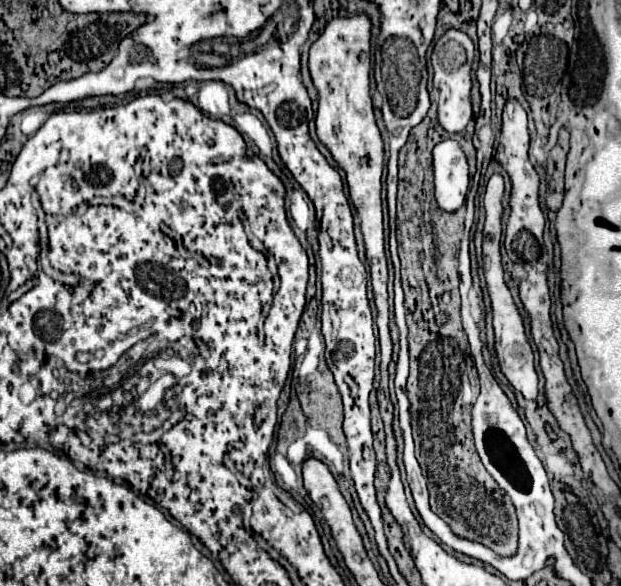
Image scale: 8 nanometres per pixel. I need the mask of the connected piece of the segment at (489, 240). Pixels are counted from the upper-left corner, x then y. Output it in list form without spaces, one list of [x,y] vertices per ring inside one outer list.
[[[492,174],[486,192],[484,192],[484,210],[486,210],[486,222],[484,222],[484,242],[482,242],[482,260],[484,260],[484,276],[486,276],[486,288],[490,294],[490,306],[492,306],[492,326],[494,326],[494,350],[498,356],[498,364],[514,392],[522,394],[525,399],[536,400],[538,395],[538,378],[534,372],[534,354],[526,332],[522,318],[516,310],[516,304],[510,296],[508,286],[504,284],[504,270],[500,260],[500,238],[502,238],[502,194],[504,194],[504,180],[500,174]]]

